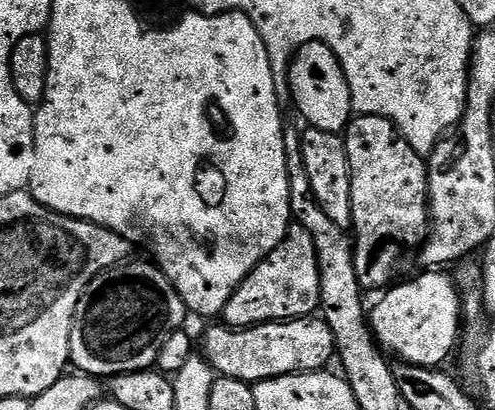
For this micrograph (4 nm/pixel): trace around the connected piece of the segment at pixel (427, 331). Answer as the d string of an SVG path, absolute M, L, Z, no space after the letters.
M423 271L412 281L400 280L380 296L384 297L375 306L370 306L371 332L388 354L399 356L400 362L434 369L442 366L442 361L454 351L459 341L461 290L456 278L447 273L450 272Z

